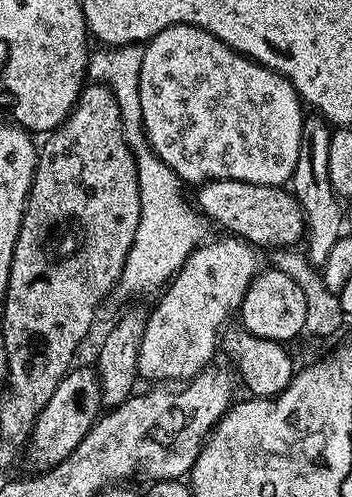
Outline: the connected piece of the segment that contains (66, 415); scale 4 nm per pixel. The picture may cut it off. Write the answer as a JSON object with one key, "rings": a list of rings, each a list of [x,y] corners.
{"rings":[[[71,367],[65,378],[52,390],[52,398],[48,398],[48,406],[40,410],[36,422],[30,431],[30,441],[24,449],[24,461],[35,473],[44,473],[64,462],[76,446],[83,442],[84,436],[94,425],[103,411],[102,395],[97,371],[93,367]]]}

